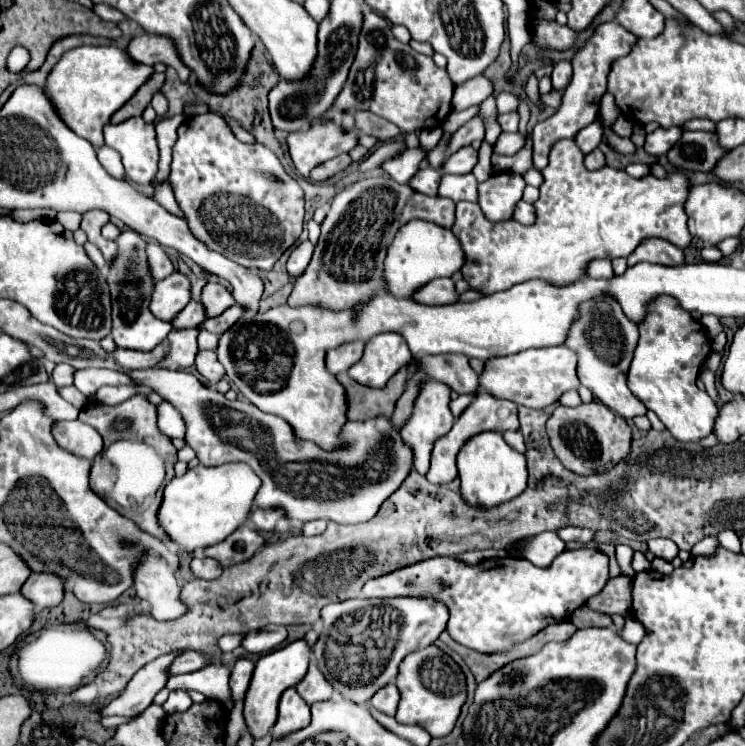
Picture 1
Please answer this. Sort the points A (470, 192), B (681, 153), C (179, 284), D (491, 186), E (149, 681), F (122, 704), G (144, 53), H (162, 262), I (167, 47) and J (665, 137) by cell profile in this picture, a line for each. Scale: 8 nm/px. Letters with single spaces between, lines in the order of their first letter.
A
B
C
D
E F
G I
H
J

